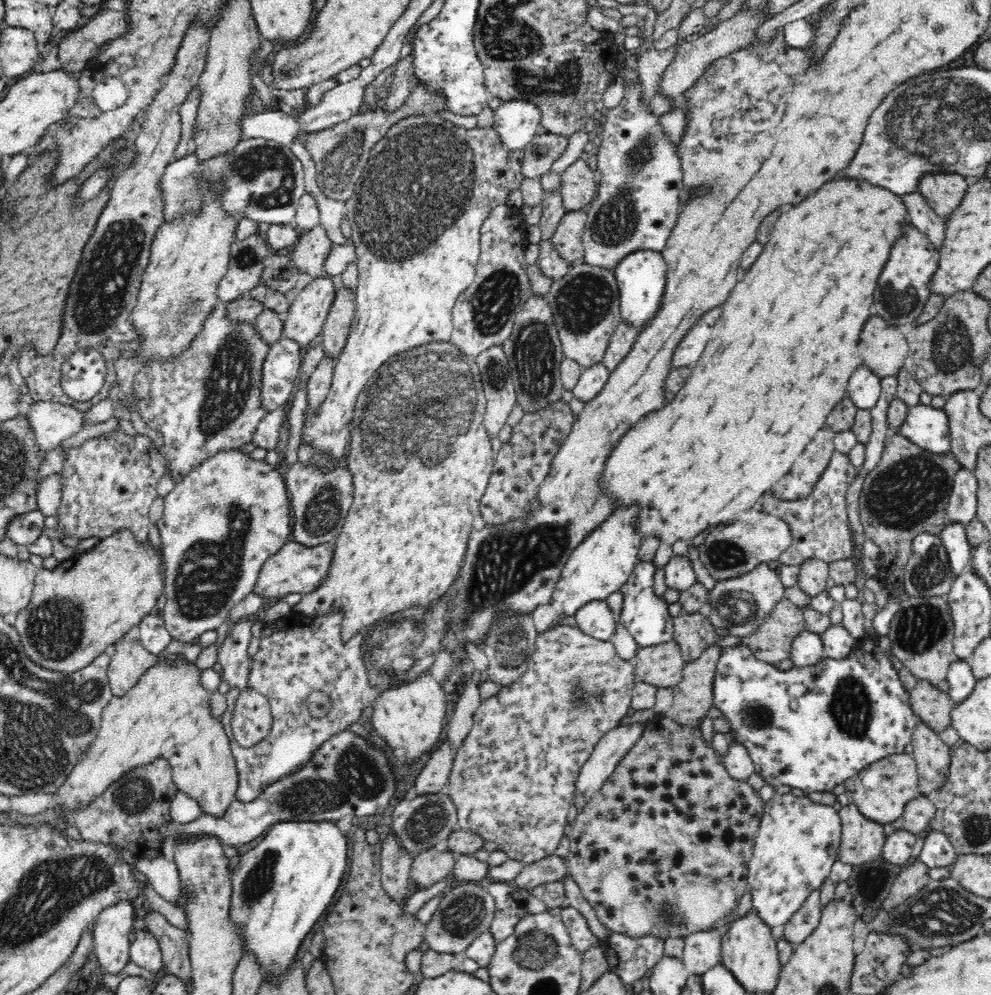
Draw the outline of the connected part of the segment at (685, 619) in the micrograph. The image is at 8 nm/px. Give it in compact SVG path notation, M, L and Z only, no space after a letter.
M702 612L681 613L673 618L673 626L674 641L680 645L682 656L687 663L696 660L716 638L716 631L710 618Z

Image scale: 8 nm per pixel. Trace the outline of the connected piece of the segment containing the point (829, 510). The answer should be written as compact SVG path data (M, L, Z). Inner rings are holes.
M835 451L827 466L814 484L812 492L806 498L782 500L768 489L763 494L762 511L784 519L792 533L792 545L777 560L782 565L800 567L806 560L819 559L830 564L840 560L849 560L855 554L848 513L846 513L846 492L856 478L857 469L847 455Z

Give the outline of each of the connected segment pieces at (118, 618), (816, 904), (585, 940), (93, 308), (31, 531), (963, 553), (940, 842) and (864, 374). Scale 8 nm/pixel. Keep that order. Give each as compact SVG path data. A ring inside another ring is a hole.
M130 529L118 531L112 536L98 540L96 546L88 550L88 552L76 553L72 558L59 562L58 566L54 567L53 570L46 570L44 567L38 568L30 604L17 614L18 616L13 626L18 631L23 649L30 660L48 670L62 672L67 675L68 673L73 673L87 667L97 656L100 656L100 653L111 650L116 641L124 636L130 628L139 625L144 617L155 612L156 600L164 594L164 583L165 561L163 560L161 550L154 549L154 544L150 542L144 544L144 546L143 544L139 544L136 535Z
M816 889L810 893L804 904L784 925L782 937L790 943L801 943L818 926L822 911L823 904L820 902L820 889Z
M566 904L556 912L564 921L564 926L568 929L572 944L578 951L583 953L592 945L600 943L600 940L594 936L586 919L582 916L582 913L579 910Z
M194 21L188 32L184 35L181 46L175 56L174 68L172 72L166 76L163 89L157 94L153 102L143 112L144 120L142 121L142 131L138 134L134 144L135 159L133 163L119 172L119 176L115 178L110 188L109 202L105 205L104 211L98 217L96 228L88 240L88 244L82 250L82 260L76 268L76 274L72 278L70 288L68 290L68 298L66 298L66 306L64 306L64 322L62 322L62 332L56 349L49 355L28 356L28 352L19 354L18 368L25 380L25 385L29 388L30 396L35 402L53 402L63 405L73 406L80 411L88 411L91 406L98 404L100 400L108 398L110 390L113 386L118 385L114 362L122 356L122 350L119 350L119 344L124 342L136 341L138 331L136 327L130 323L132 310L137 303L137 296L141 282L143 279L144 269L149 263L151 244L157 231L157 228L164 222L164 196L160 189L160 176L164 174L166 166L175 158L175 150L181 141L182 122L180 121L179 109L188 98L192 89L199 84L201 75L204 73L207 64L208 44L210 42L211 28L204 23ZM82 348L95 349L110 364L108 373L102 388L87 401L76 401L72 397L68 397L62 389L62 381L60 380L60 368L62 364L68 360L68 356L79 352Z
M36 509L14 516L6 528L6 537L22 549L34 544L44 532L44 528L46 528L46 515Z
M947 523L944 525L940 537L947 549L950 567L957 577L969 568L973 558L973 547L968 542L965 524Z
M932 830L924 839L918 859L928 868L940 868L954 864L957 855L948 838L942 832Z
M865 364L854 372L848 384L848 396L858 409L871 409L878 402L881 392L880 380L881 378Z

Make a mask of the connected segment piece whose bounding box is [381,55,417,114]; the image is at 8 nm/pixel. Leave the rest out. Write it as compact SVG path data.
M411 55L398 61L398 68L394 70L394 80L389 88L389 92L385 92L386 105L381 111L383 114L390 114L400 105L406 102L406 98L411 94L412 82L417 81L414 75L413 60Z

